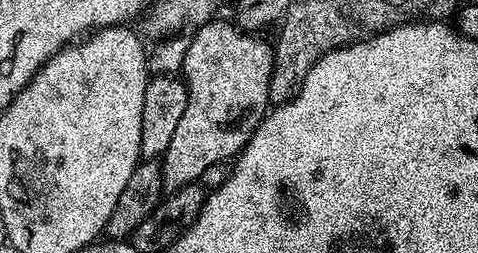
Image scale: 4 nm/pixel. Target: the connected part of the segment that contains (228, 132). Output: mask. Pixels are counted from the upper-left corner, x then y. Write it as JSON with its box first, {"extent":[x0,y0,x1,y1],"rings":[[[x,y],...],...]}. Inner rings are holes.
{"extent":[159,20,273,191],"rings":[[[208,20],[194,32],[197,34],[189,37],[186,57],[182,61],[180,72],[187,87],[187,108],[183,110],[183,119],[179,119],[171,147],[167,147],[165,156],[159,161],[161,184],[169,191],[197,183],[207,167],[236,158],[271,105],[269,84],[273,74],[273,45],[261,41],[265,39],[260,36],[238,29],[228,20],[217,20]]]}

